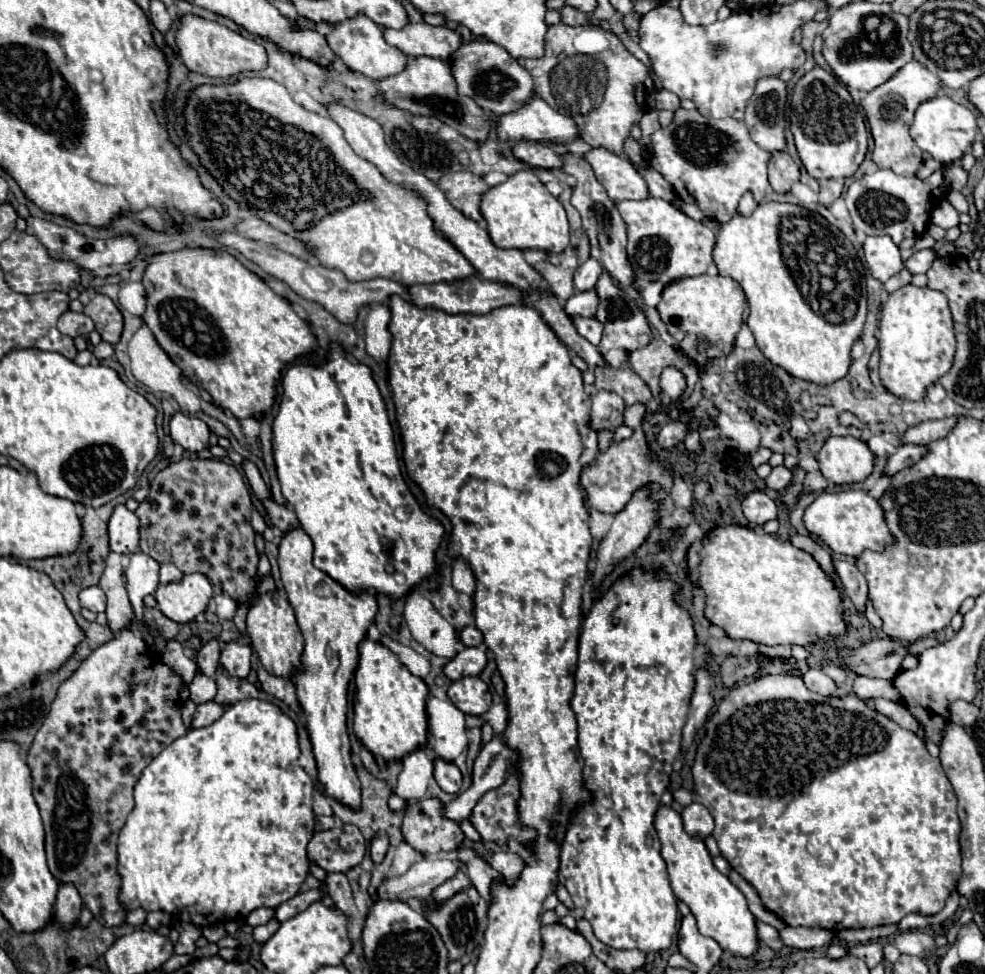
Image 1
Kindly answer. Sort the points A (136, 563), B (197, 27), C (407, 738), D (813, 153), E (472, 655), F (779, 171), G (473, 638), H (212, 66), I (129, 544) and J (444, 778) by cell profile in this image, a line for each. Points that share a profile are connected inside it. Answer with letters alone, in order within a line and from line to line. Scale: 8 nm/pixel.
A
B H
C
D
E
F
G
I
J

